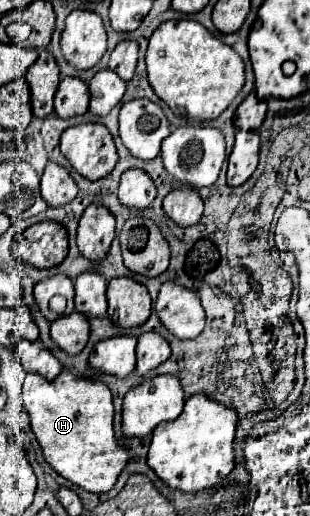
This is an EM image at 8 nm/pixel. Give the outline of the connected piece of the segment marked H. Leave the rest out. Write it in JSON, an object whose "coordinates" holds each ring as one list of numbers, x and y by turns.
{"coordinates":[[62,372,54,382,28,374,24,382,24,408,40,442,46,462,72,484,88,492,108,492,128,462,128,452,114,440,112,394,102,382,86,382]]}

